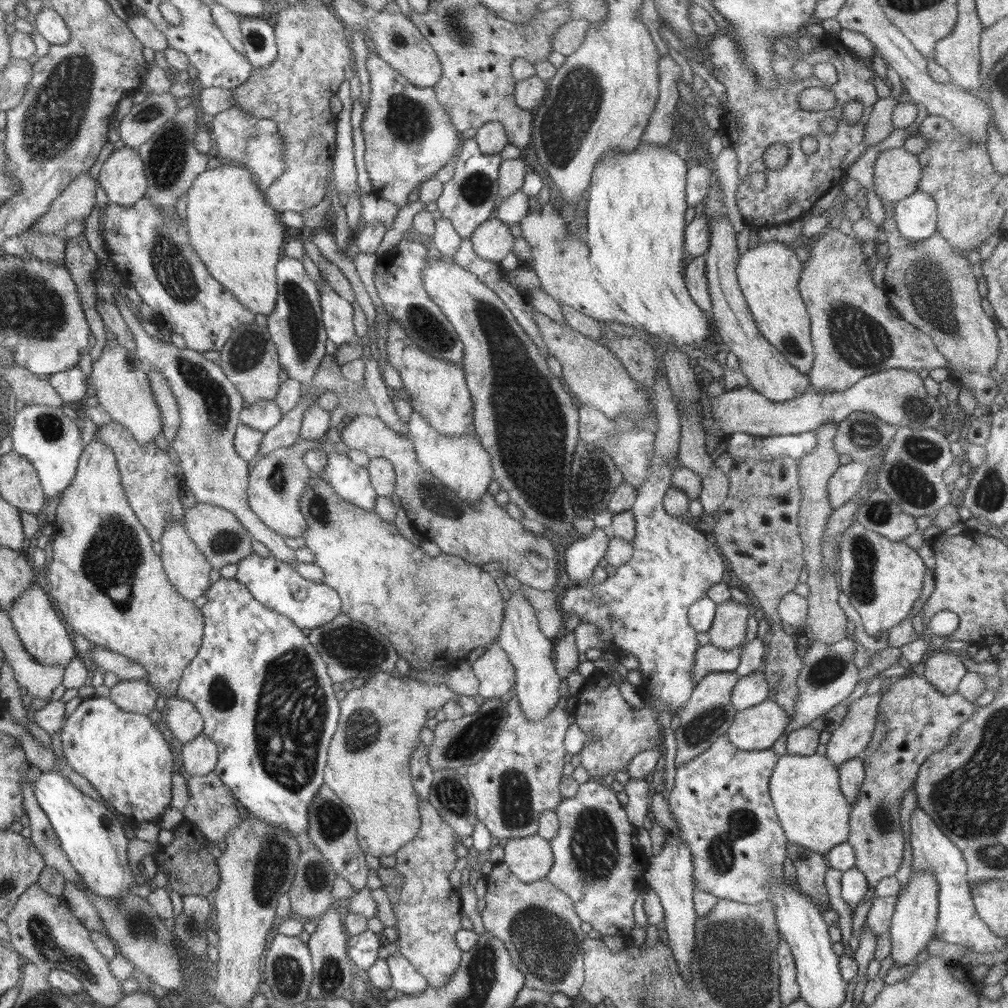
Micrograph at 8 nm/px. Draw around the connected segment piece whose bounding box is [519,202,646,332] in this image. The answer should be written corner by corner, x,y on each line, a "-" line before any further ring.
544,203
535,209
530,208
519,222
524,240
530,246
532,268
536,272
541,288
558,303
564,303
578,312
591,316
605,323
618,322
646,332
645,328
636,322
608,294
599,283
589,262
589,248
584,241
572,238
568,234
565,222
551,203

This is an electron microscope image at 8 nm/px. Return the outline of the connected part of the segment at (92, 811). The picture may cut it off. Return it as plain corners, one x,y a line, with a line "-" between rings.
56,767
42,770
40,777
33,781
33,787
38,804
49,818
67,859
81,876
81,882
104,898
119,898
135,891
127,853
129,839
122,823
104,803
84,795
67,777
57,773

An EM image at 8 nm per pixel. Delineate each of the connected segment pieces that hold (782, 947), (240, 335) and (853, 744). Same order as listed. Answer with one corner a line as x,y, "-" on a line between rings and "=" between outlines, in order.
783,940
778,944
777,960
779,962
779,994
780,1002
786,1006
800,999
799,985
795,961
790,952
790,946
=
255,322
239,326
224,343
217,363
221,366
228,380
250,404
262,400
273,400
279,391
280,370
277,348
272,342
271,334
266,327
=
879,693
864,694
848,704
848,711
840,726
831,732
826,743
826,756
839,768
850,759
863,757
877,727

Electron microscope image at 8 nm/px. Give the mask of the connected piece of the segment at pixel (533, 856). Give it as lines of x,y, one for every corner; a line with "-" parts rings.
538,834
508,839
503,849
503,862
522,882
544,879
552,868
550,843

